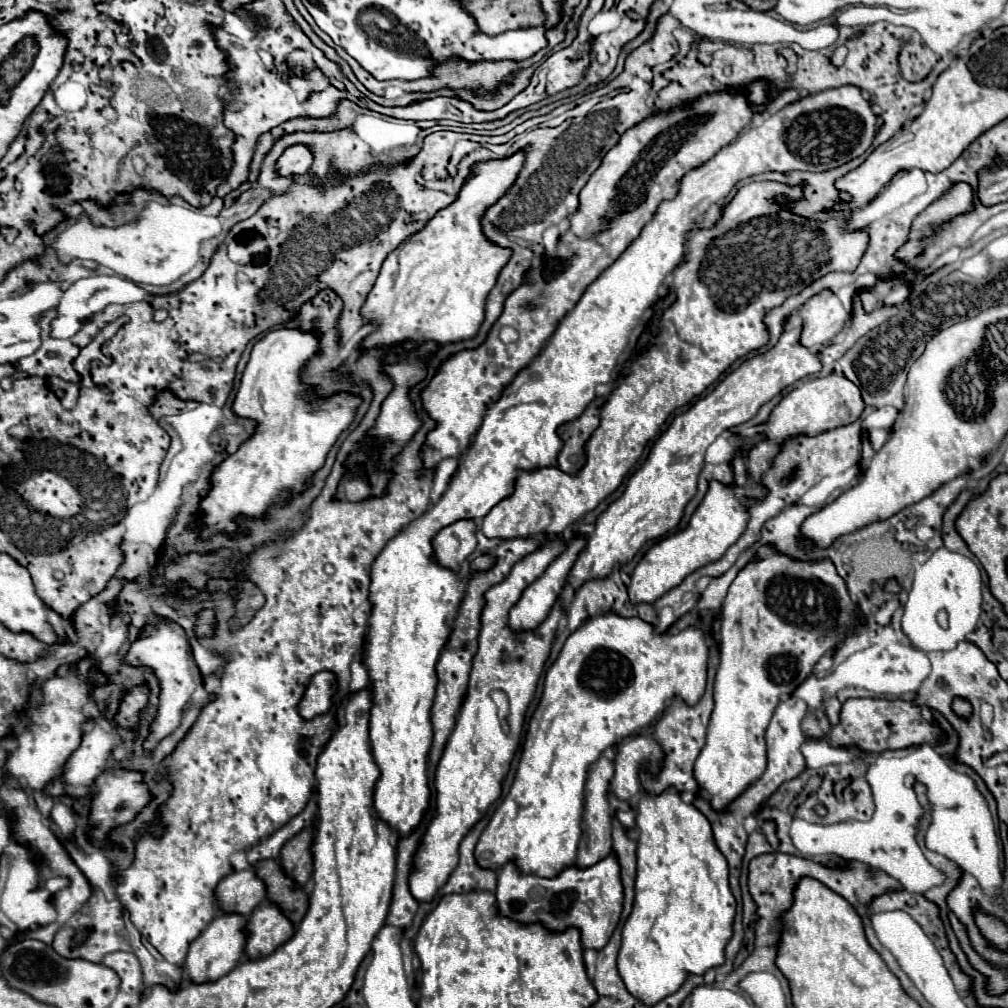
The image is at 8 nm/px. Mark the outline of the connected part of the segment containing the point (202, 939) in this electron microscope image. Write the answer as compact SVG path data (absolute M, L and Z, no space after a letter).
M223 913L217 915L205 931L201 931L201 935L191 943L189 955L185 959L185 977L191 983L215 981L227 975L243 959L243 943L247 943L247 935L243 935L243 923L247 923L245 915Z

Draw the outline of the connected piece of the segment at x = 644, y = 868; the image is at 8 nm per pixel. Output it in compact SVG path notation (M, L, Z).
M667 787L667 791L659 795L641 791L635 811L635 823L639 827L635 903L623 927L617 967L631 995L641 999L645 1005L655 1005L675 993L687 975L703 975L725 961L723 949L733 935L731 925L735 917L735 897L729 889L727 859L723 859L723 853L715 847L713 829L707 817L697 807L685 803L675 787Z

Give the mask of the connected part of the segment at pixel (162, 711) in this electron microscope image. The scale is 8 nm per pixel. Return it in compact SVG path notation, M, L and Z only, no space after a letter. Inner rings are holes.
M157 625L157 627L147 627L143 639L137 639L131 645L129 653L127 653L127 661L129 663L133 663L133 665L151 665L153 671L155 671L155 675L159 677L159 685L161 685L159 715L153 721L151 735L145 741L145 749L155 747L161 739L169 737L181 725L183 705L191 699L191 695L195 691L193 665L191 665L191 657L187 653L187 643L189 643L187 635L173 631L169 625Z

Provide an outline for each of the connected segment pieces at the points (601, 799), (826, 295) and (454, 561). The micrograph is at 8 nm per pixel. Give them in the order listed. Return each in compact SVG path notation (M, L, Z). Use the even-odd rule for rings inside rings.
M601 755L587 773L587 791L585 791L585 813L583 813L583 835L577 851L579 867L589 867L611 853L611 805L607 801L609 781L615 773L615 763Z
M829 291L811 297L797 313L803 317L801 343L805 347L827 345L849 319L839 299Z
M459 519L459 523L443 527L443 531L435 535L435 559L439 559L443 567L455 567L455 571L461 571L463 563L467 563L467 555L473 555L477 549L475 531L477 525L473 519Z

